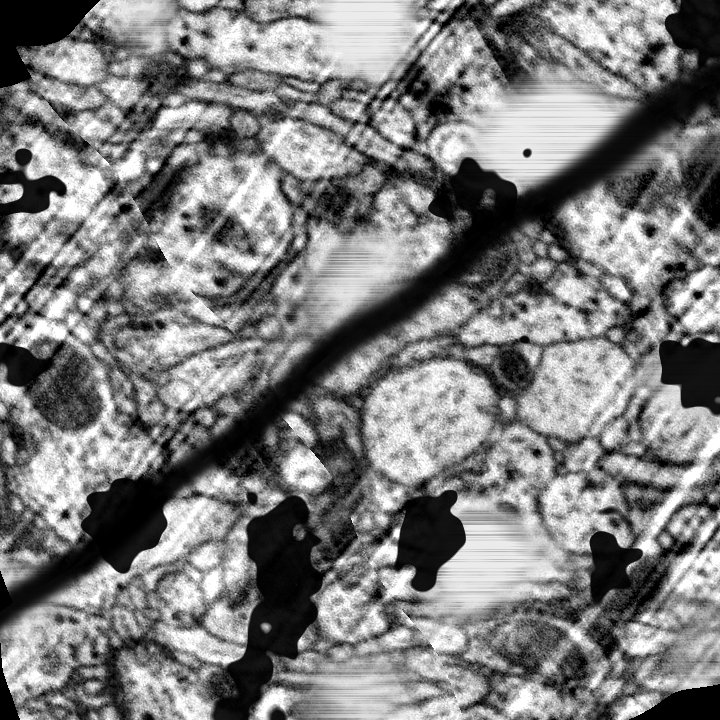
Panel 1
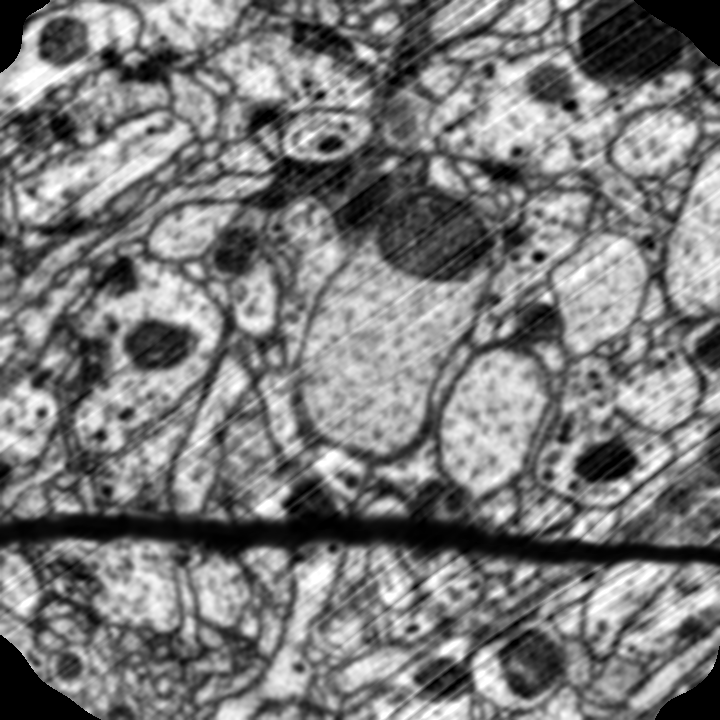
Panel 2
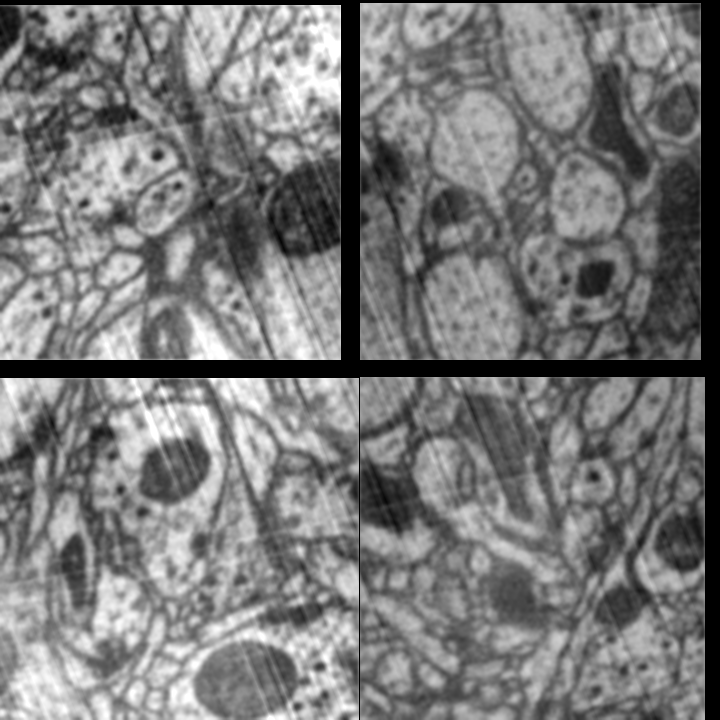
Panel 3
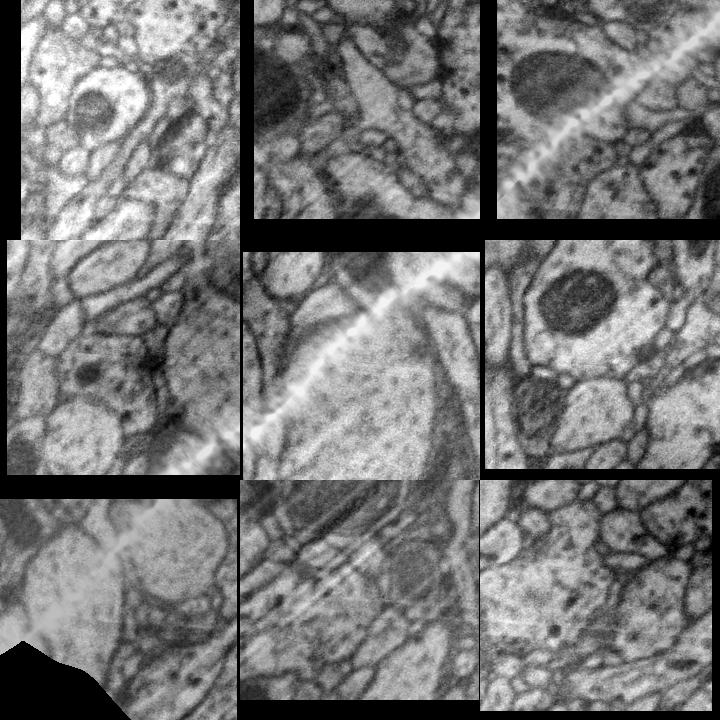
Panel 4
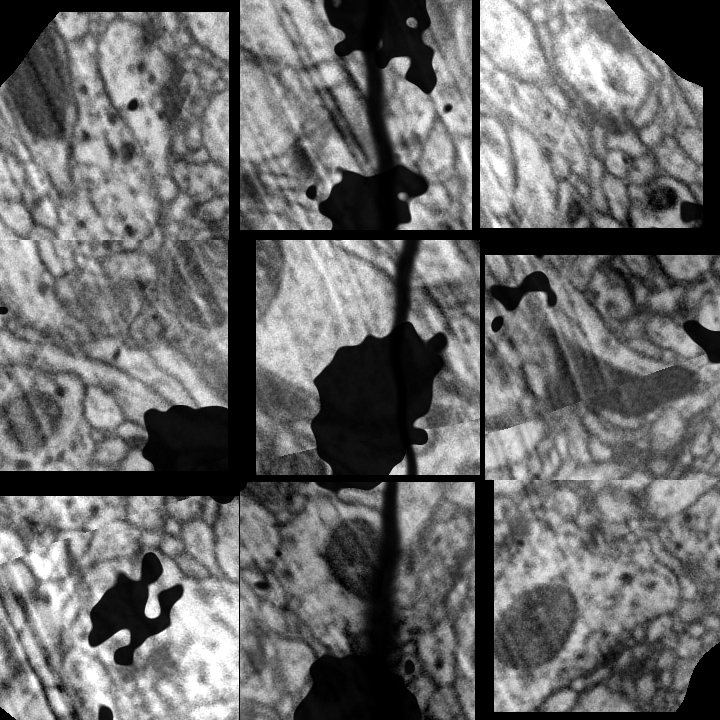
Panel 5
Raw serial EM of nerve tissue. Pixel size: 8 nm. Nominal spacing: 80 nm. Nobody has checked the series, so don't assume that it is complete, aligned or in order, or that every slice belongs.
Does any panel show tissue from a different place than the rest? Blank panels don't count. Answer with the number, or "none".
none

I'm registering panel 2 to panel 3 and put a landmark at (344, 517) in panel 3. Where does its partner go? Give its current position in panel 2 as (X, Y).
(264, 496)

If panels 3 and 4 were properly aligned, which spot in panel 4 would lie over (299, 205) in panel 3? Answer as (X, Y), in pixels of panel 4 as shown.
(364, 496)

